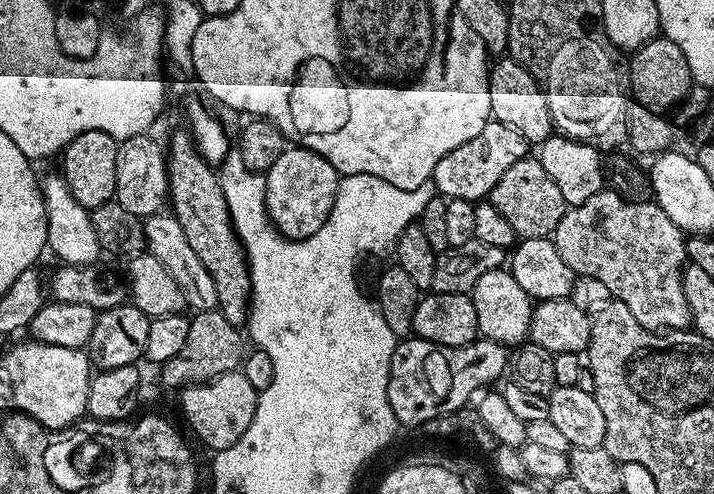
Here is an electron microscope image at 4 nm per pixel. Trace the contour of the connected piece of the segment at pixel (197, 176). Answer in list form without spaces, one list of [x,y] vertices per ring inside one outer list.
[[[184,126],[166,141],[166,159],[167,199],[170,201],[171,215],[175,216],[178,226],[182,226],[182,234],[186,234],[186,242],[190,242],[194,254],[202,258],[202,266],[210,270],[210,278],[214,278],[218,311],[224,315],[226,322],[237,326],[247,325],[252,275],[248,272],[244,245],[237,238],[232,225],[217,169],[204,161],[191,131]]]

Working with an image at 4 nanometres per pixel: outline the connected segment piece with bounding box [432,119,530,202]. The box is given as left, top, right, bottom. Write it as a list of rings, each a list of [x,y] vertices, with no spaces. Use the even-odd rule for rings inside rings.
[[[489,119],[475,138],[470,138],[470,142],[462,142],[458,150],[450,150],[450,154],[446,154],[446,158],[442,158],[438,166],[434,166],[432,181],[437,193],[448,200],[480,202],[491,197],[494,186],[498,186],[498,178],[502,178],[502,174],[506,174],[506,170],[510,170],[514,162],[529,155],[529,152],[528,140],[522,138],[518,130],[510,130],[510,126]]]

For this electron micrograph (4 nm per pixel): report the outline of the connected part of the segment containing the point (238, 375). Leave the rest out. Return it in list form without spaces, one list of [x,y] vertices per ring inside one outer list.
[[[243,370],[224,372],[220,376],[214,377],[213,380],[202,384],[190,384],[179,393],[179,396],[180,408],[184,411],[185,422],[192,427],[193,434],[206,447],[212,448],[213,453],[221,452],[230,446],[234,446],[234,442],[238,442],[238,438],[242,438],[242,434],[246,434],[250,422],[254,422],[254,410],[256,409],[258,393],[254,390],[254,386],[250,386],[250,382],[246,379],[246,374]]]

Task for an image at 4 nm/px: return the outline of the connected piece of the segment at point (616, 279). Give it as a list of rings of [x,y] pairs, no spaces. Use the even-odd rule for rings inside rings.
[[[602,190],[585,204],[573,204],[558,222],[554,233],[556,249],[562,254],[562,262],[570,266],[577,276],[598,278],[610,290],[613,298],[624,303],[638,318],[643,328],[651,332],[661,330],[684,330],[692,323],[690,306],[684,294],[683,271],[688,260],[688,245],[685,233],[681,232],[655,202],[643,204],[623,200],[617,192]]]

